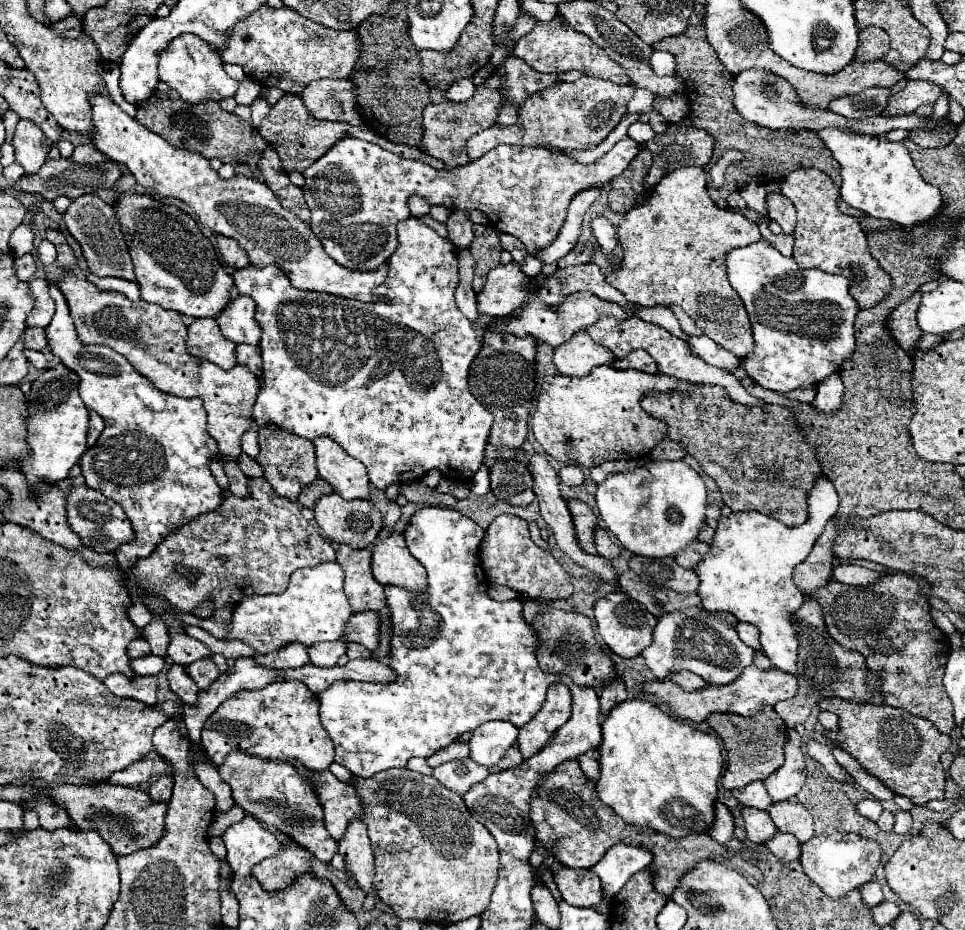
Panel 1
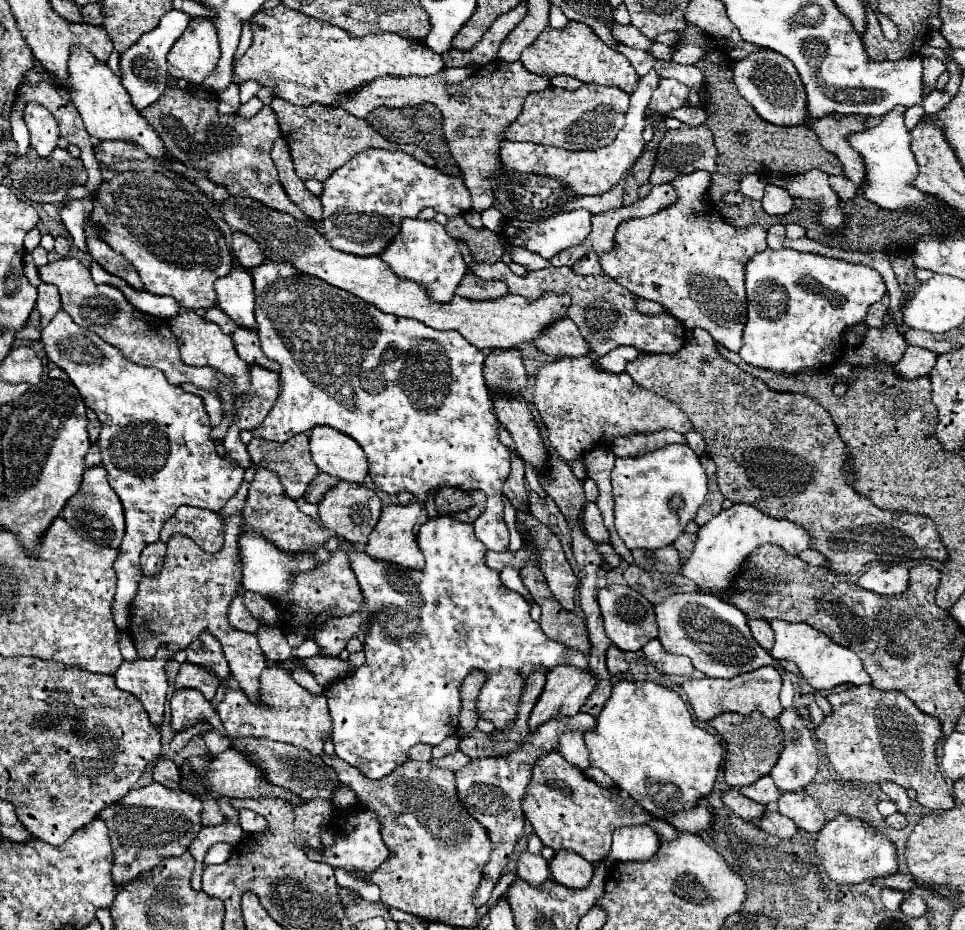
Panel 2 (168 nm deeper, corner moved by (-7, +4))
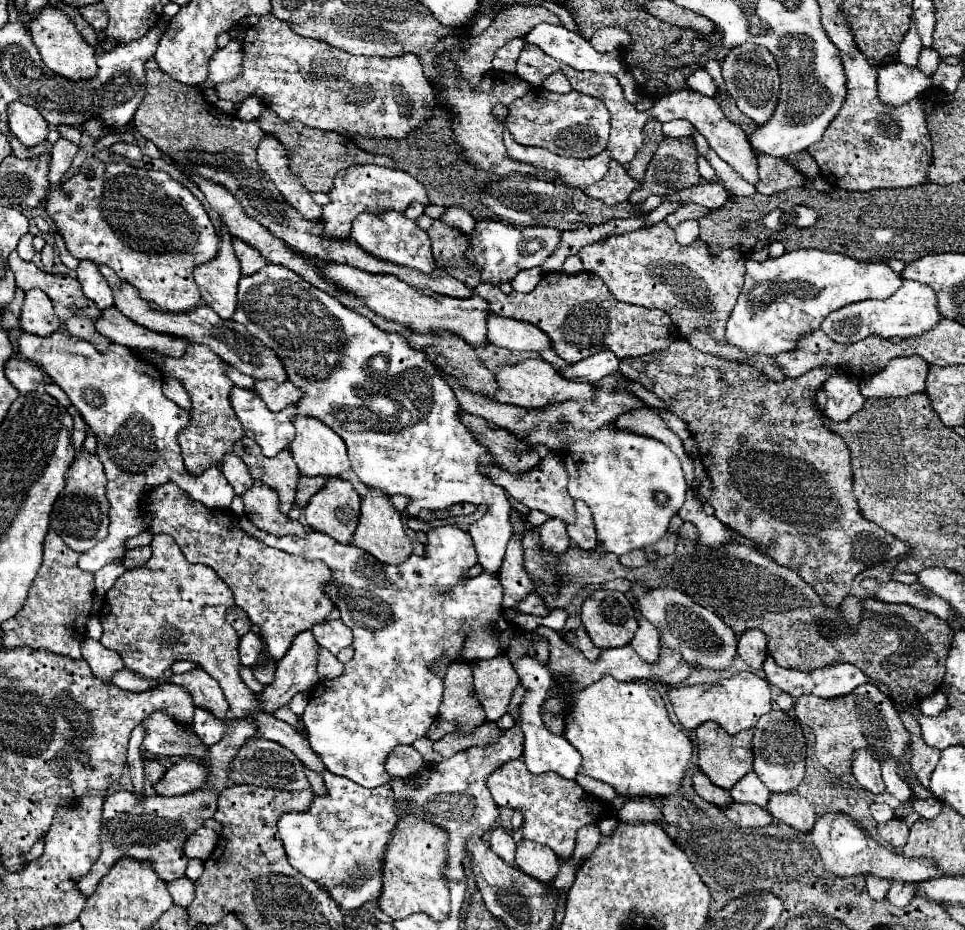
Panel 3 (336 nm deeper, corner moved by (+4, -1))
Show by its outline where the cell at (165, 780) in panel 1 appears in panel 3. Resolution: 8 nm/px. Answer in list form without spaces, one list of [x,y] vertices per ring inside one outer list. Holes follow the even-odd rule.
[[[145,760],[143,766],[145,766],[145,778],[151,784],[159,782],[163,778],[163,774],[165,774],[165,766],[161,762],[157,762],[157,760]]]

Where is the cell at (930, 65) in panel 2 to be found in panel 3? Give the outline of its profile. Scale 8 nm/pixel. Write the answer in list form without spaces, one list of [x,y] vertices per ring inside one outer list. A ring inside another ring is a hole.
[[[923,48],[921,54],[919,54],[919,64],[917,64],[917,66],[919,66],[925,74],[931,76],[931,74],[937,70],[939,62],[941,62],[941,56],[937,54],[937,50],[933,50],[933,48]]]

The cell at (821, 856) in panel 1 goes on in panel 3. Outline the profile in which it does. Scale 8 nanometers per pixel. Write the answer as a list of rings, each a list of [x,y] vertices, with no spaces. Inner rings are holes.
[[[827,812],[817,818],[813,830],[813,844],[817,846],[821,860],[825,864],[825,870],[835,876],[855,876],[855,874],[877,874],[887,880],[903,880],[903,882],[925,882],[929,878],[947,876],[937,870],[935,862],[929,862],[925,858],[905,858],[899,852],[887,850],[877,840],[869,838],[865,830],[861,830],[853,818],[841,812]]]

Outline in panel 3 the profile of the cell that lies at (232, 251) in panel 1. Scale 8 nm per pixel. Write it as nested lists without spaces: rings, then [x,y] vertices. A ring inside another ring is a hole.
[[[233,238],[233,248],[235,248],[237,258],[241,260],[243,276],[255,274],[255,272],[259,272],[267,264],[265,258],[261,258],[261,254],[257,254],[257,250],[253,250],[253,246],[245,246],[245,242],[241,242],[237,238]]]

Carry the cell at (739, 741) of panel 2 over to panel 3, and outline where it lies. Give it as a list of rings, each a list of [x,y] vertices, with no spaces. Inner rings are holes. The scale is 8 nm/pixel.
[[[705,722],[699,728],[695,728],[695,736],[697,736],[699,768],[709,776],[709,780],[715,782],[715,786],[729,790],[747,772],[751,772],[751,768],[753,768],[753,752],[751,752],[753,730],[745,730],[745,732],[731,736],[721,726],[717,726],[715,722]]]

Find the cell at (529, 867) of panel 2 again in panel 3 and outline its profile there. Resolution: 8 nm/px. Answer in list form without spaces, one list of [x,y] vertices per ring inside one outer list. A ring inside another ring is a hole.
[[[493,828],[489,832],[489,844],[493,852],[497,852],[507,864],[515,866],[515,840],[507,828]]]

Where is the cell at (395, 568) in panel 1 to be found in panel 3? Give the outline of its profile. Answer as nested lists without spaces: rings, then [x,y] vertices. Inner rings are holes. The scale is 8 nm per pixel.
[[[367,488],[367,494],[361,498],[361,516],[351,544],[363,548],[365,552],[369,552],[385,564],[399,564],[411,556],[411,540],[405,534],[401,514],[393,508],[389,496],[381,494],[381,490]]]

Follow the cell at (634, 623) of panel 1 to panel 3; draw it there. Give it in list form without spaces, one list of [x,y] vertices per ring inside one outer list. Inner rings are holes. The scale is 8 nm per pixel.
[[[595,590],[583,602],[581,622],[597,648],[625,646],[637,630],[633,604],[617,590]]]

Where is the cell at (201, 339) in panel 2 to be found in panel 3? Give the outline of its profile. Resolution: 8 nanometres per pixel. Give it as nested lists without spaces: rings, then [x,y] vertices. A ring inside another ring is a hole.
[[[205,344],[189,346],[189,350],[181,358],[165,358],[163,370],[165,376],[179,380],[189,392],[191,422],[187,430],[181,430],[181,434],[177,434],[177,442],[181,448],[185,468],[189,470],[189,474],[199,476],[207,468],[219,466],[223,456],[233,452],[233,444],[245,436],[243,426],[229,402],[229,388],[233,388],[233,382],[223,372],[225,362]]]

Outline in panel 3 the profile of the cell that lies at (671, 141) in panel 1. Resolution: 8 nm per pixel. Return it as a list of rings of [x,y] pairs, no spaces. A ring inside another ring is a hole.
[[[665,138],[653,160],[649,162],[649,168],[647,168],[647,174],[645,174],[645,180],[643,184],[629,196],[629,202],[631,204],[641,204],[645,202],[649,196],[653,194],[659,194],[659,196],[665,196],[669,194],[671,190],[683,190],[683,188],[689,188],[693,184],[699,184],[701,182],[701,176],[697,172],[697,150],[695,150],[695,142],[693,138],[683,138],[683,140],[677,140],[677,138]]]

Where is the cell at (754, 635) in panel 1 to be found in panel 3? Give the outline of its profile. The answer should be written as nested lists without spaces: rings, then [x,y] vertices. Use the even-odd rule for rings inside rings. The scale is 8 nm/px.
[[[747,630],[739,638],[737,654],[753,670],[761,670],[763,660],[767,658],[767,638],[765,638],[765,634],[761,634],[761,630]]]

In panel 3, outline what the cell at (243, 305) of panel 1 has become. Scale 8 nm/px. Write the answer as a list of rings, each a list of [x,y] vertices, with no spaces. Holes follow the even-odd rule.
[[[221,236],[221,246],[215,258],[193,270],[195,282],[207,306],[211,306],[221,318],[229,320],[237,304],[237,284],[241,278],[241,266],[233,254],[231,238]]]

